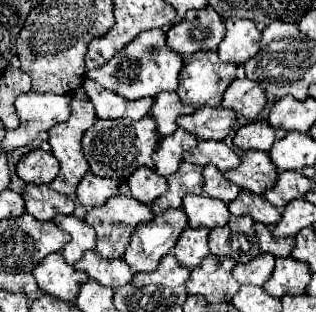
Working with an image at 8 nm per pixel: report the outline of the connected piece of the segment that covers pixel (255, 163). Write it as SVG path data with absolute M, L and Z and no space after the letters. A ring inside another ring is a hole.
M247 151L241 165L225 173L231 183L257 195L263 195L269 187L273 187L277 175L277 167L265 151Z

